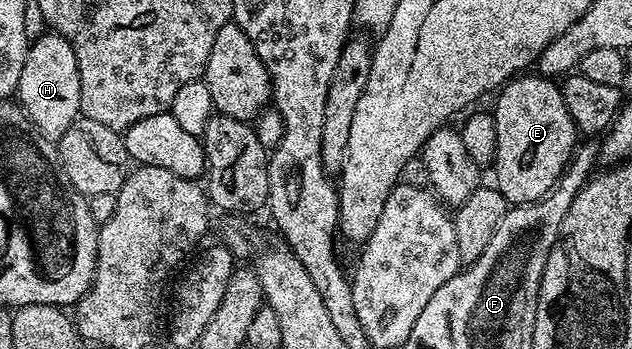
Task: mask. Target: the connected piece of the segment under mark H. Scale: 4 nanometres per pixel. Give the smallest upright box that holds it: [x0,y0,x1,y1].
[18,32,81,140]

